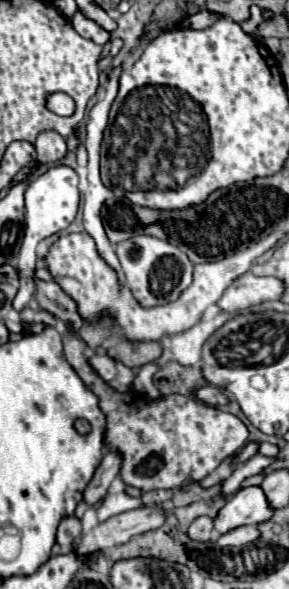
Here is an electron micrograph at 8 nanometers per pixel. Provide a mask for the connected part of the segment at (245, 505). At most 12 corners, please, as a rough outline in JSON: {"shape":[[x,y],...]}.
{"shape":[[240,489],[214,527],[224,535],[270,519],[262,489]]}

